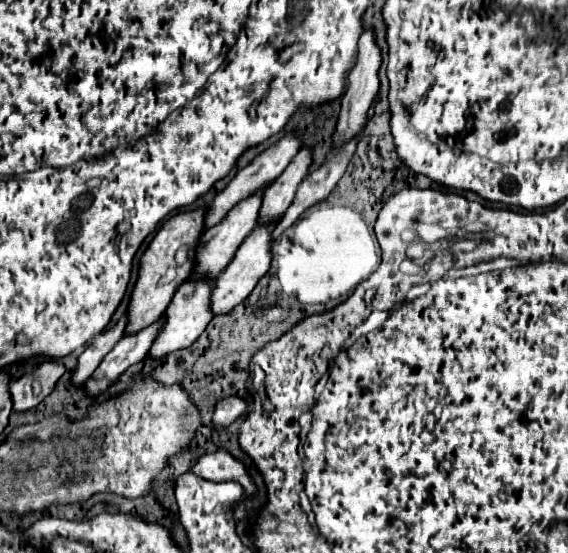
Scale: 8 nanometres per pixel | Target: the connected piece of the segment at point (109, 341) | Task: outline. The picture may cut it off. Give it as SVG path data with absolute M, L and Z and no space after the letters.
M123 316L117 324L113 324L111 328L103 330L97 338L93 338L93 342L85 348L85 352L79 356L77 360L77 368L71 374L71 384L73 386L83 386L85 380L95 372L95 368L99 366L99 362L113 350L113 346L123 338L127 326L127 316Z

